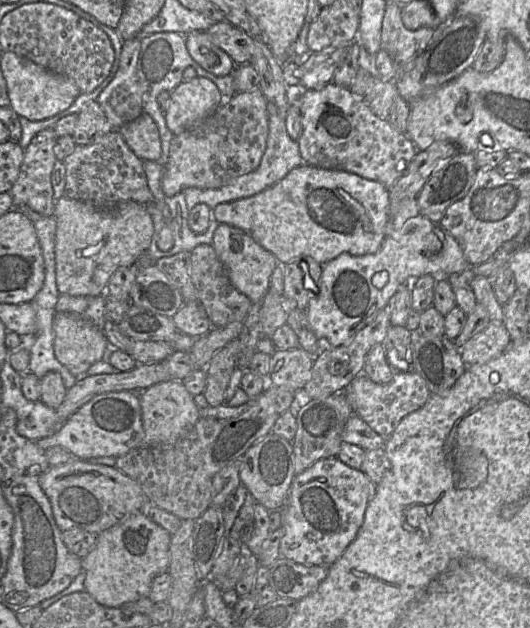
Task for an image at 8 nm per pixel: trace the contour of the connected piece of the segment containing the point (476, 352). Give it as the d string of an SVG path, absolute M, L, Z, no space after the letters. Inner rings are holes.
M490 320L481 333L461 347L461 358L466 366L485 364L502 355L511 342L512 339L504 323Z

